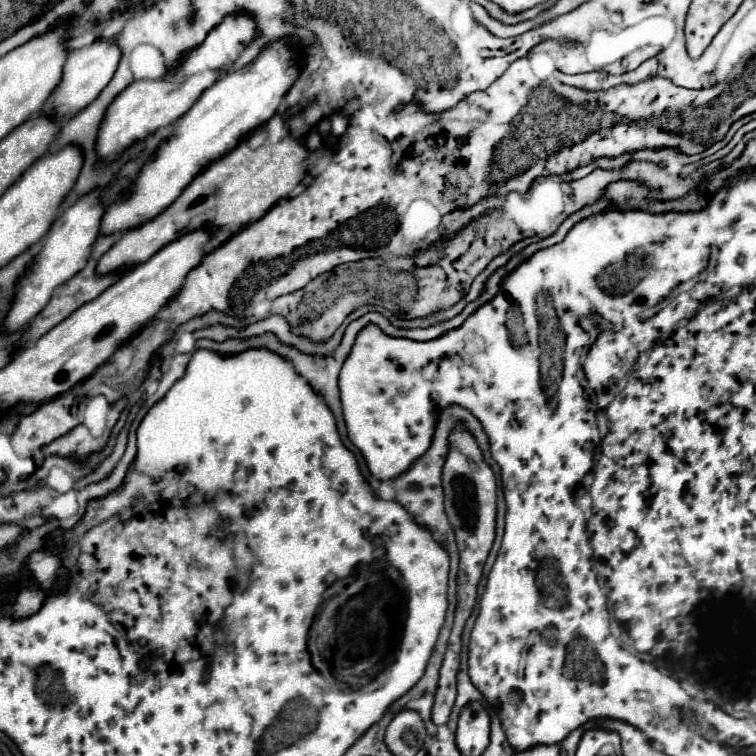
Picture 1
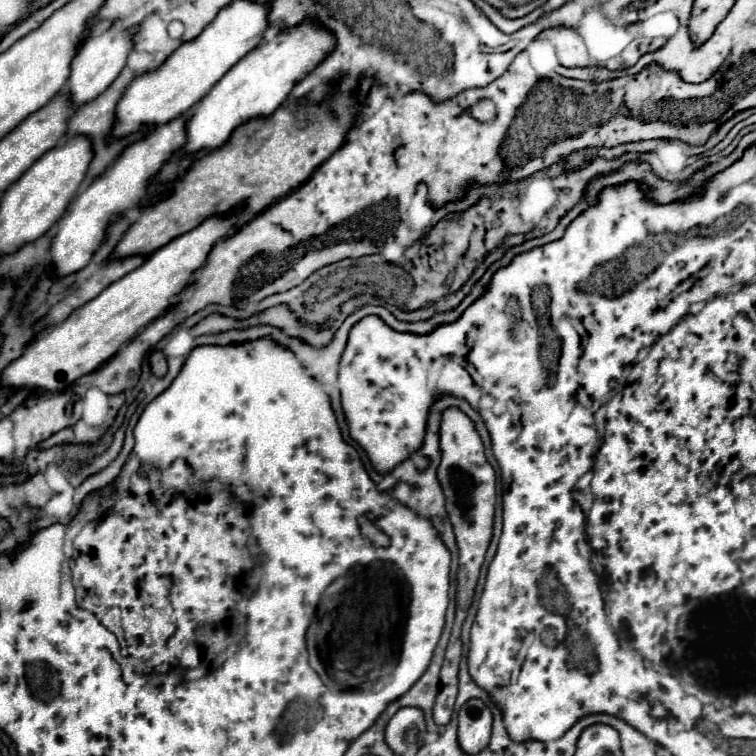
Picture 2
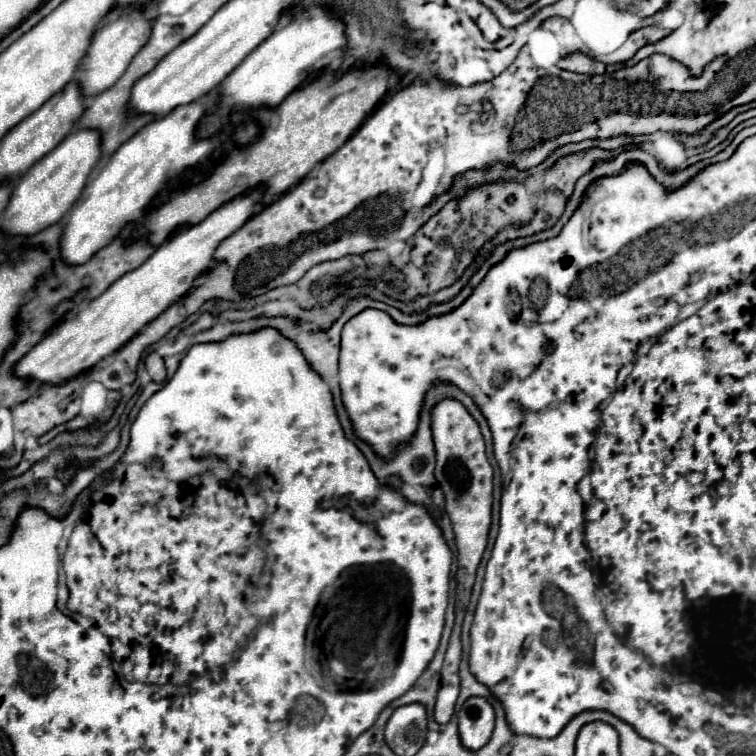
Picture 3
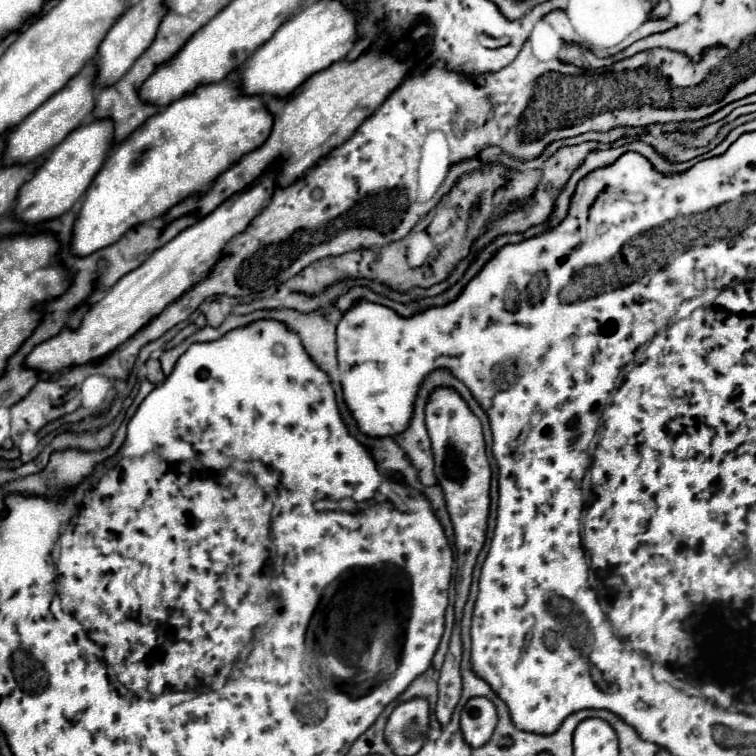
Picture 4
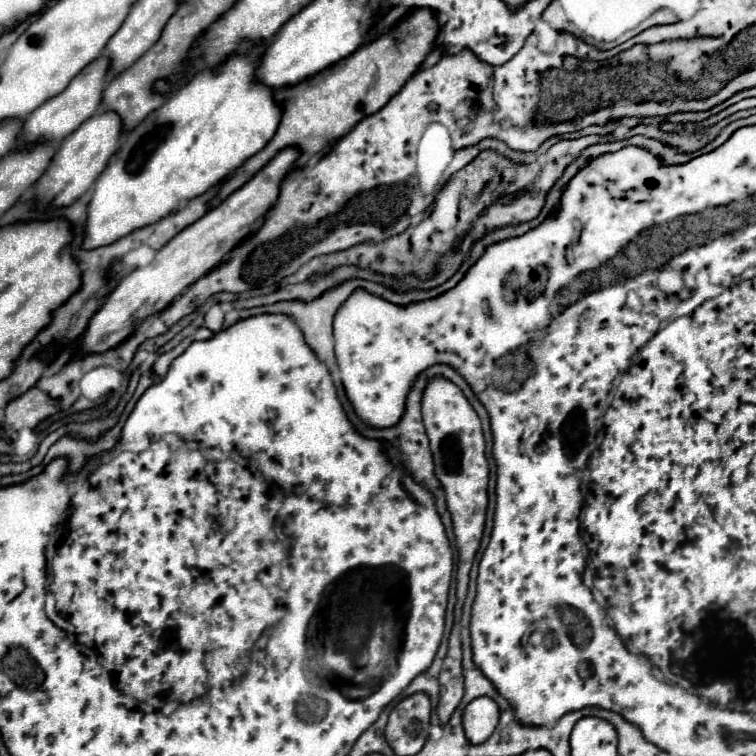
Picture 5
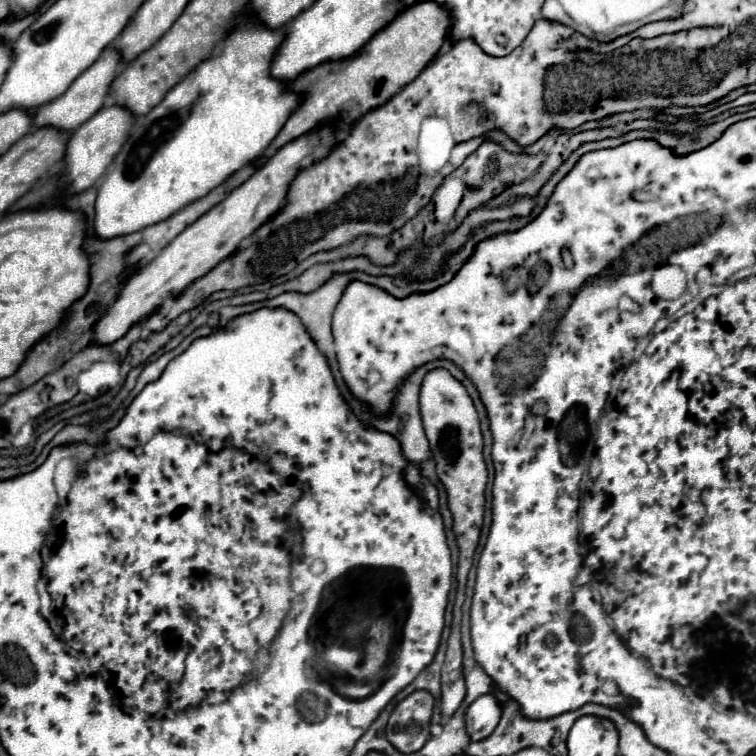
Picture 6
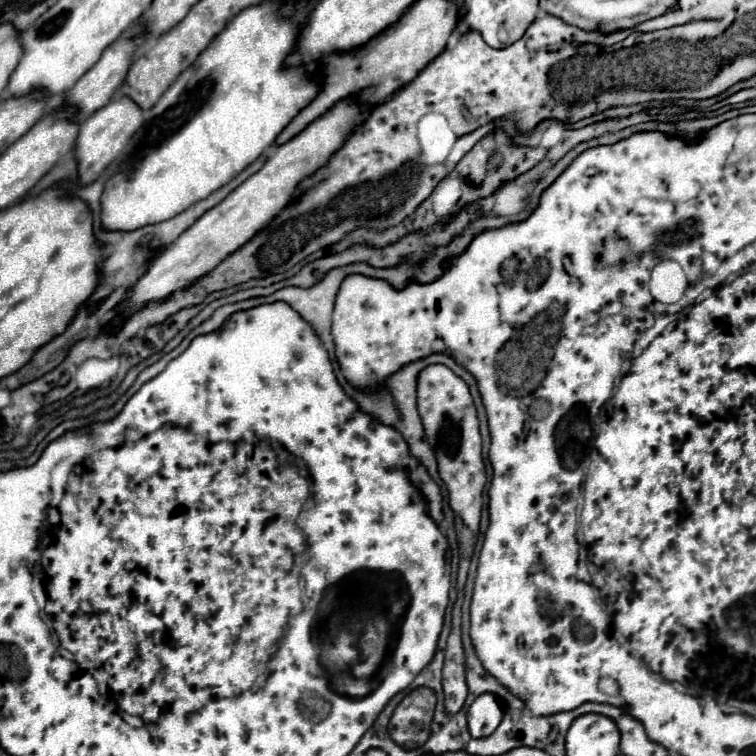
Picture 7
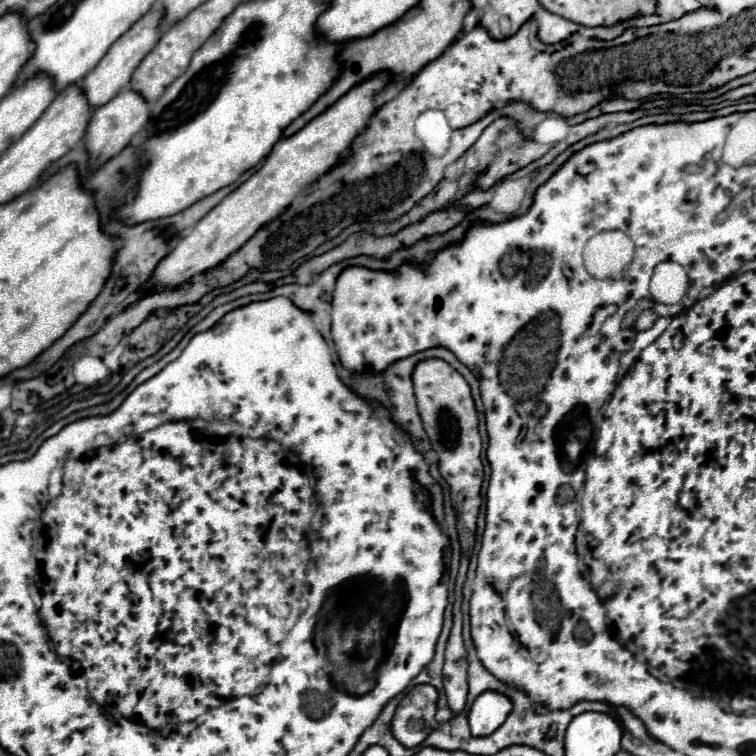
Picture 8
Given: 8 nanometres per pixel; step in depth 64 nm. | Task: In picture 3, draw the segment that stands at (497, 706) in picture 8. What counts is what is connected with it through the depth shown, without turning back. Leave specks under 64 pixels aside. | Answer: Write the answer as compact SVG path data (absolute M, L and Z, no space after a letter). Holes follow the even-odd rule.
M468 698L458 712L458 728L468 750L482 748L494 730L494 708L484 698Z

